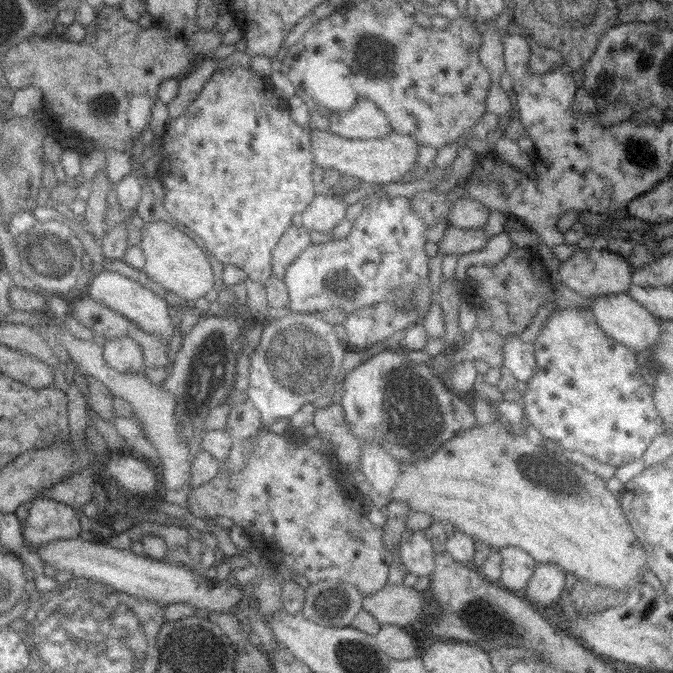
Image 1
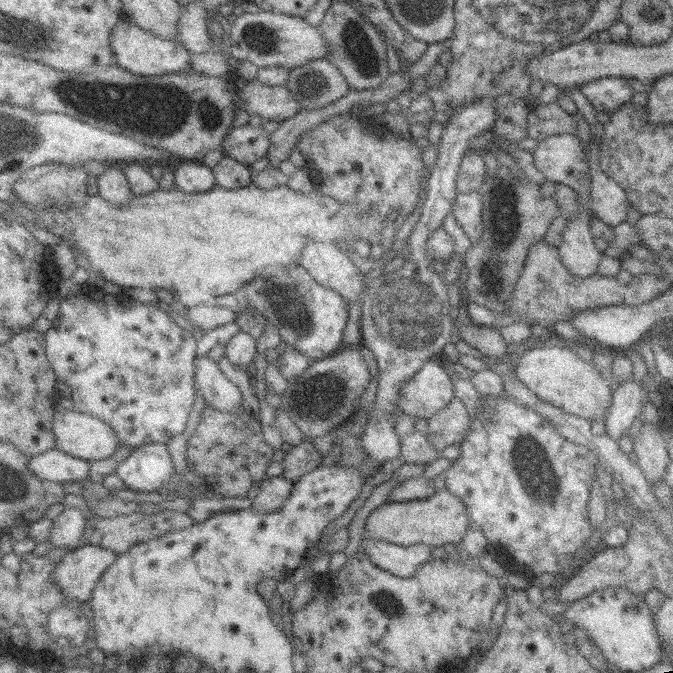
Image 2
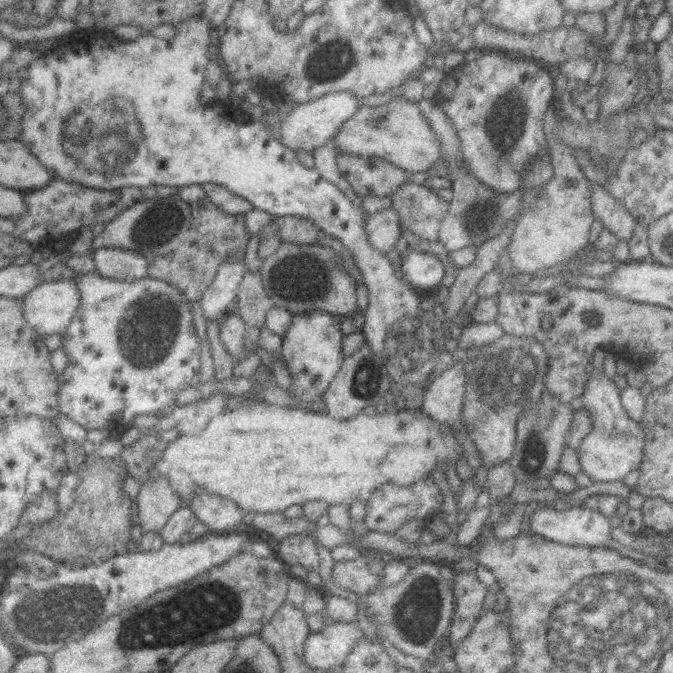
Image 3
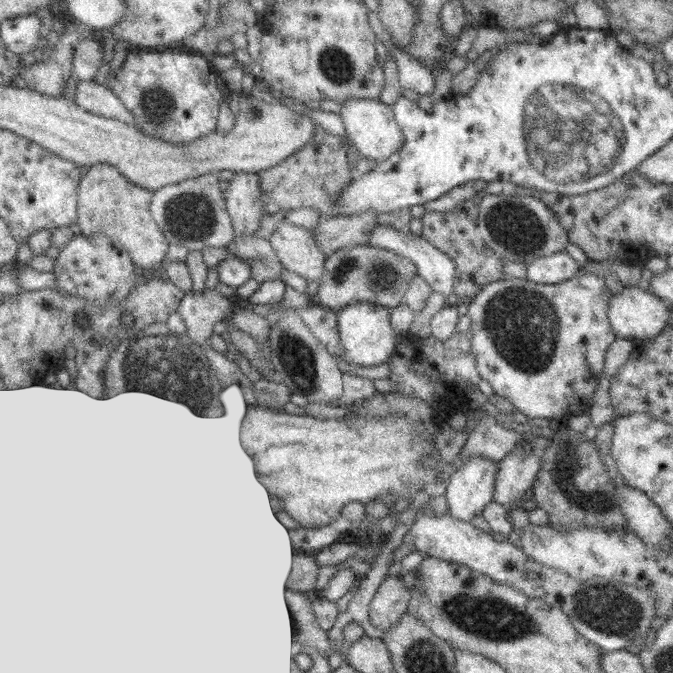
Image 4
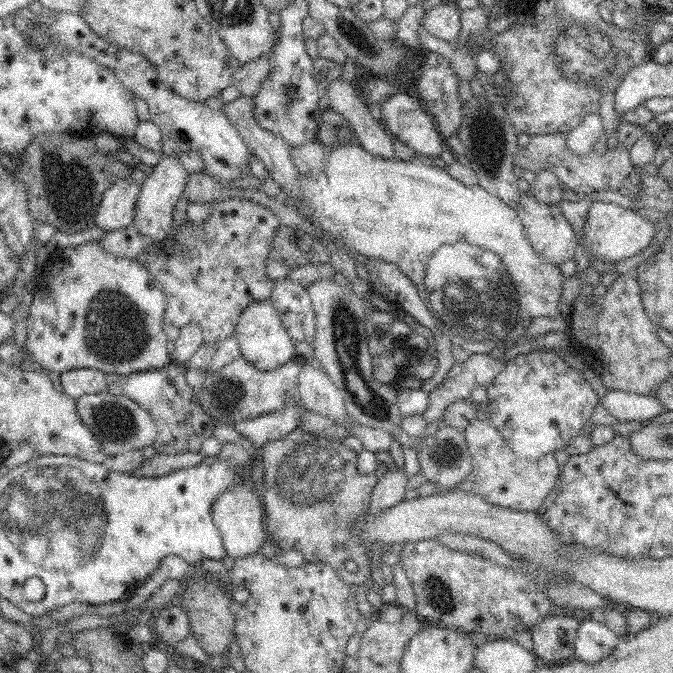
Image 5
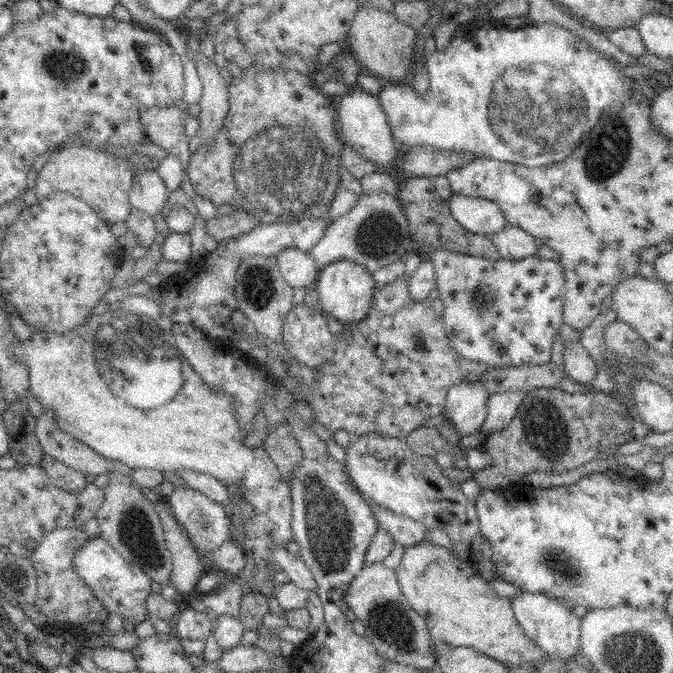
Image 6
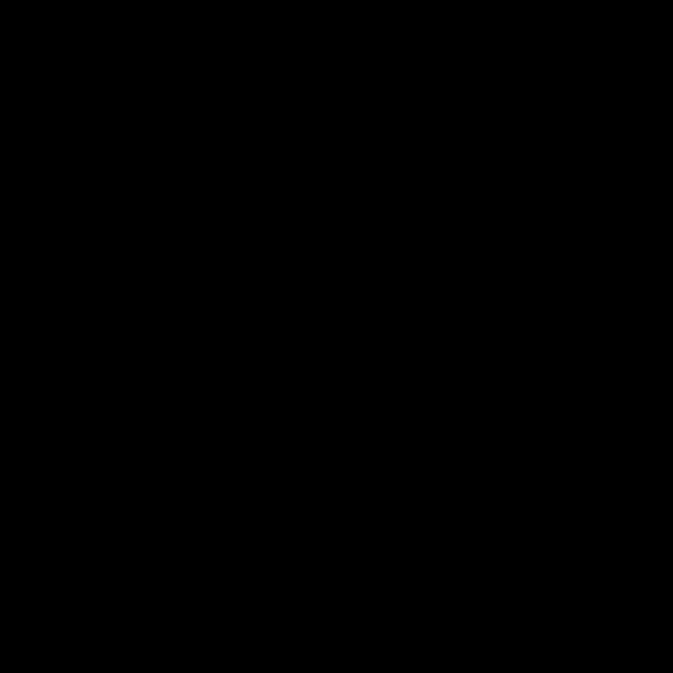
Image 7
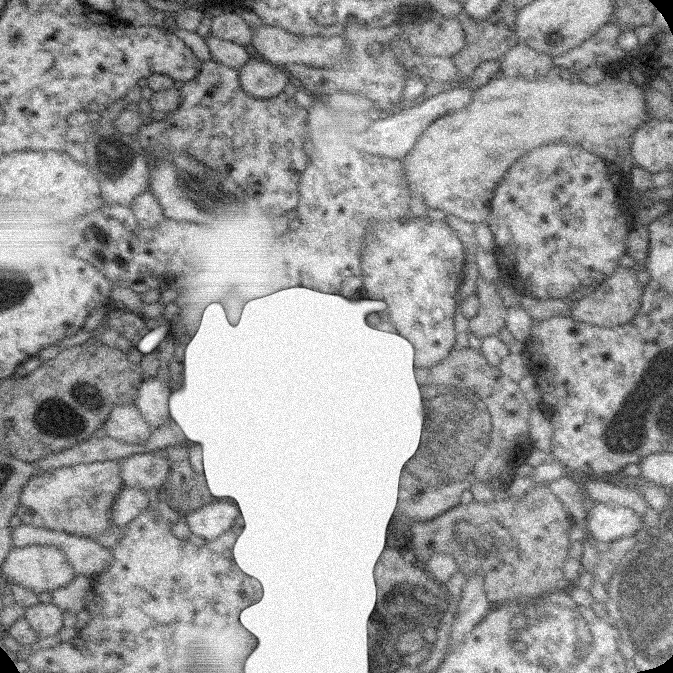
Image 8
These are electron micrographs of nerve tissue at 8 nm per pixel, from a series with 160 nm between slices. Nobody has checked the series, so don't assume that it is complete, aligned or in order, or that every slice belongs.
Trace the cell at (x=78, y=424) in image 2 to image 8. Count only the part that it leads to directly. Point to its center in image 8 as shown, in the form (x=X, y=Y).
(x=40, y=567)

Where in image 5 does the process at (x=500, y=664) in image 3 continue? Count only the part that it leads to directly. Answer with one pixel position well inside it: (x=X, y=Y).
(x=444, y=21)

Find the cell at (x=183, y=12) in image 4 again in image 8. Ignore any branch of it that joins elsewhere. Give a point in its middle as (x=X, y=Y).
(x=606, y=523)

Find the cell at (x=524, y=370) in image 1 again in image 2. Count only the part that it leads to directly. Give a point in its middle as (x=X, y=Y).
(x=220, y=393)

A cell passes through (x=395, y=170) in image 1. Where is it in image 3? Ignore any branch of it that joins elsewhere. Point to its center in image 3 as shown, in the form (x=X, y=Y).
(x=399, y=132)

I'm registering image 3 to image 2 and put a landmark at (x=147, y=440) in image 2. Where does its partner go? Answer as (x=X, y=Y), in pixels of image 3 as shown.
(x=127, y=281)

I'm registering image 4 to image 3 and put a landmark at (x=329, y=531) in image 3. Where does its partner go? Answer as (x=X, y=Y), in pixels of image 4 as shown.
(x=343, y=531)

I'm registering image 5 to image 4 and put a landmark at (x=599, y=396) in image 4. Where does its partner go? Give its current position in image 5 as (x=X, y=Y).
(x=43, y=253)

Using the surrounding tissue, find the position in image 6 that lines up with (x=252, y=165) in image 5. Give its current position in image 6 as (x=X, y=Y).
(x=361, y=472)

